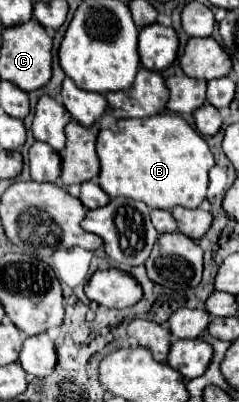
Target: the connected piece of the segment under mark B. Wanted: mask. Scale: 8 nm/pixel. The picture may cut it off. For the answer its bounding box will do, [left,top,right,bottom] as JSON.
[97,115,215,209]

